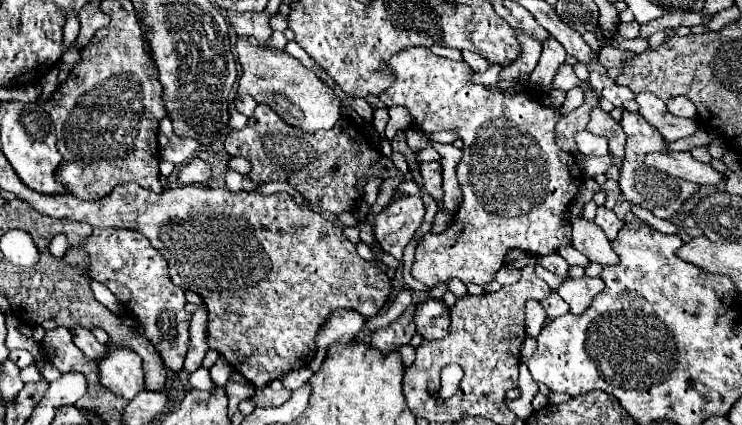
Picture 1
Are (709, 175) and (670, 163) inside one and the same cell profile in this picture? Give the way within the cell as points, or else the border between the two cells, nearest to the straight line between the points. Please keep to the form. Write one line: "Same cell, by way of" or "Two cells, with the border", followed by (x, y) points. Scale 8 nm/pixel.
Same cell, by way of (687, 168)

